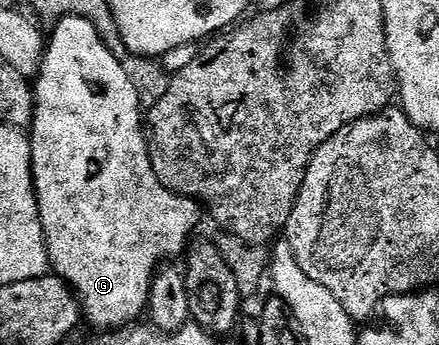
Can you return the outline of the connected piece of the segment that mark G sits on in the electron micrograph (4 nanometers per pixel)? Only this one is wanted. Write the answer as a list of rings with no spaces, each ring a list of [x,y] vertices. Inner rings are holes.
[[[67,16],[56,20],[52,28],[53,36],[47,39],[45,56],[41,62],[41,74],[35,80],[33,89],[33,117],[31,120],[31,142],[33,145],[33,187],[37,190],[37,204],[39,205],[39,217],[45,234],[45,244],[49,250],[49,265],[52,274],[58,277],[75,292],[81,302],[81,309],[86,320],[89,319],[97,329],[116,329],[130,326],[146,314],[149,305],[149,294],[153,284],[153,276],[157,274],[159,265],[166,261],[173,261],[176,255],[184,256],[190,246],[189,238],[197,227],[197,210],[199,204],[196,199],[186,199],[184,195],[177,195],[174,191],[168,191],[155,177],[155,169],[151,165],[149,156],[149,144],[147,131],[143,126],[143,110],[141,108],[140,95],[135,86],[127,77],[123,65],[115,59],[111,50],[99,37],[95,25],[91,21],[79,16]]]

